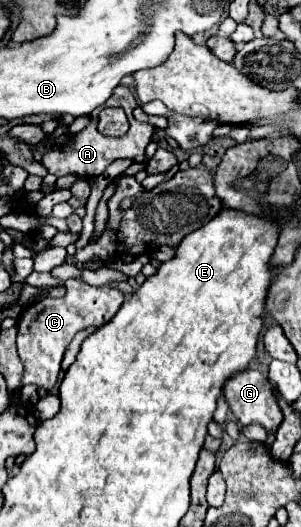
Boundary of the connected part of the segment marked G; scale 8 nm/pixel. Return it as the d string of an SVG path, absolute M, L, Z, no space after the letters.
M246 369L234 375L224 385L224 397L242 425L258 423L274 435L284 419L272 383L258 369Z

